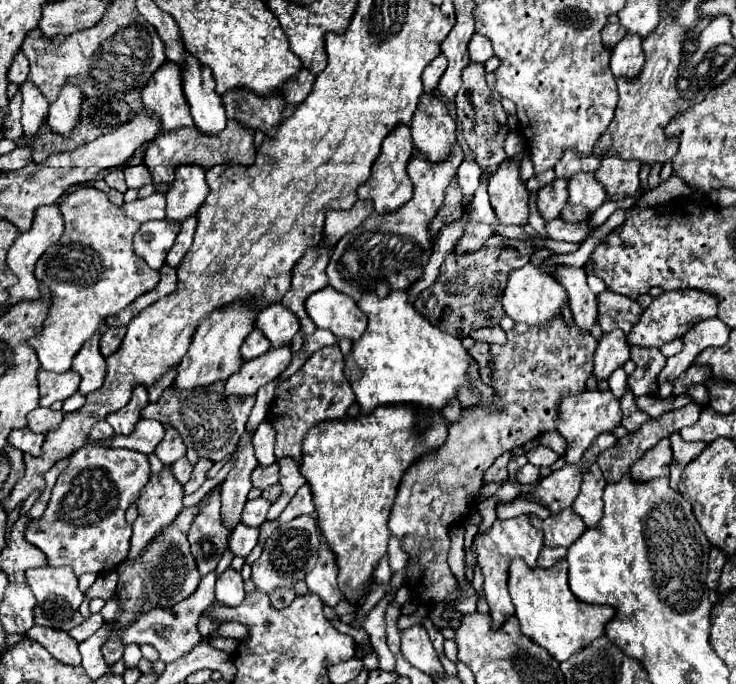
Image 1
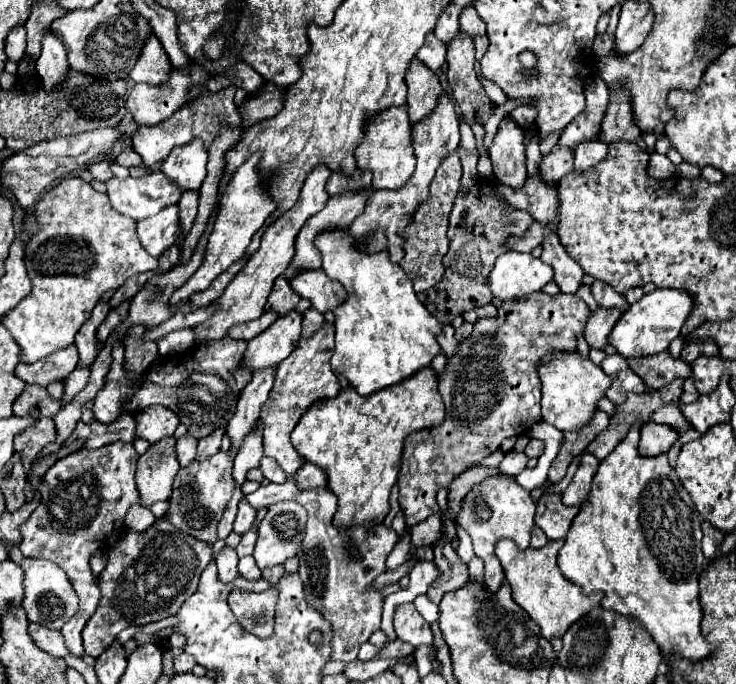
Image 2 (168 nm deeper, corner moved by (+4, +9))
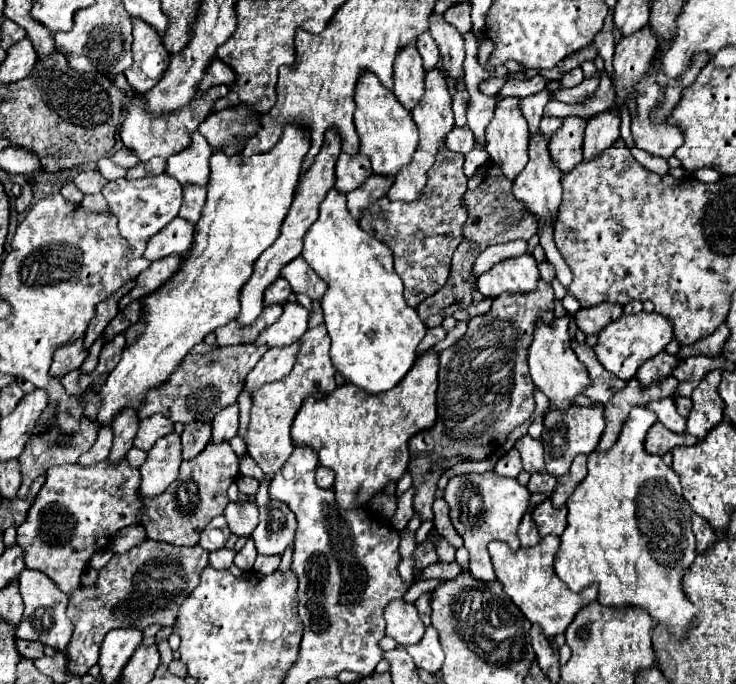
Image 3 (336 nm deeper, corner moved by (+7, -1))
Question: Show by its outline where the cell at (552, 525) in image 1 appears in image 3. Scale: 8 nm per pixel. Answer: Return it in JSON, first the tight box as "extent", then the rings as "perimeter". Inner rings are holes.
{"extent":[531,500,567,536],"perimeter":[[[543,500],[531,510],[531,518],[537,524],[541,536],[561,536],[567,526],[567,508],[553,508],[551,500]]]}

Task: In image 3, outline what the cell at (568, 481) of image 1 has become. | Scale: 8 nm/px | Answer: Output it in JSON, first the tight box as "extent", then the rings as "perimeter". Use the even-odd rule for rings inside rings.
{"extent":[543,404,605,478],"perimeter":[[[595,404],[591,408],[573,406],[569,408],[569,412],[565,412],[565,416],[561,416],[561,412],[551,412],[549,420],[545,420],[545,430],[543,430],[547,472],[555,478],[561,478],[563,474],[567,474],[577,454],[591,454],[597,448],[603,428],[605,428],[605,416],[603,416],[601,404]]]}

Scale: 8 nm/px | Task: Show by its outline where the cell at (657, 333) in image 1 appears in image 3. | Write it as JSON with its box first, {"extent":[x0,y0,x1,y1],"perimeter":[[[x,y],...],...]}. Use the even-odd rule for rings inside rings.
{"extent":[595,312,673,380],"perimeter":[[[639,312],[631,316],[621,316],[613,324],[605,326],[599,332],[595,354],[597,354],[597,360],[605,366],[605,370],[609,370],[617,378],[631,380],[635,376],[635,370],[649,358],[663,352],[671,340],[673,340],[671,318],[659,312]]]}

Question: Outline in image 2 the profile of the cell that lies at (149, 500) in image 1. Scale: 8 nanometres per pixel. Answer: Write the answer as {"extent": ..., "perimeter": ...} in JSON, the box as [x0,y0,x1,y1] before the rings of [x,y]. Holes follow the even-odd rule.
{"extent":[136,436,180,506],"perimeter":[[[174,436],[162,438],[140,456],[136,470],[136,484],[142,506],[150,506],[154,502],[170,498],[172,480],[180,470],[174,446],[176,446]]]}

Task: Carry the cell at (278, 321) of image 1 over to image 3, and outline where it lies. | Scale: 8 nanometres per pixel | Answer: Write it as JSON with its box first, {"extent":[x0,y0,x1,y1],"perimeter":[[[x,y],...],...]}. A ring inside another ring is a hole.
{"extent":[265,278,291,306],"perimeter":[[[279,278],[277,282],[271,284],[269,290],[265,290],[265,304],[281,304],[283,306],[287,302],[289,294],[291,294],[291,288],[289,288],[287,280]]]}

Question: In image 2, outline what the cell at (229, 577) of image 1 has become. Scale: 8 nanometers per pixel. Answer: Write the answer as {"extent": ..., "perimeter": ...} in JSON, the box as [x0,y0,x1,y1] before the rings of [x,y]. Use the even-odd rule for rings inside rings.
{"extent":[216,546,238,582],"perimeter":[[[224,546],[216,556],[216,564],[218,564],[218,576],[222,582],[232,582],[232,578],[238,576],[238,554],[234,548]]]}

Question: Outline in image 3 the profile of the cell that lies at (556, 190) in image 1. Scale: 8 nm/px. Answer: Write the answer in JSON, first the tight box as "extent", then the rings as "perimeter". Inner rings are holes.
{"extent":[549,118,583,172],"perimeter":[[[565,118],[563,126],[553,134],[549,142],[549,154],[555,166],[561,172],[571,172],[583,158],[581,158],[581,144],[583,144],[583,118]]]}

